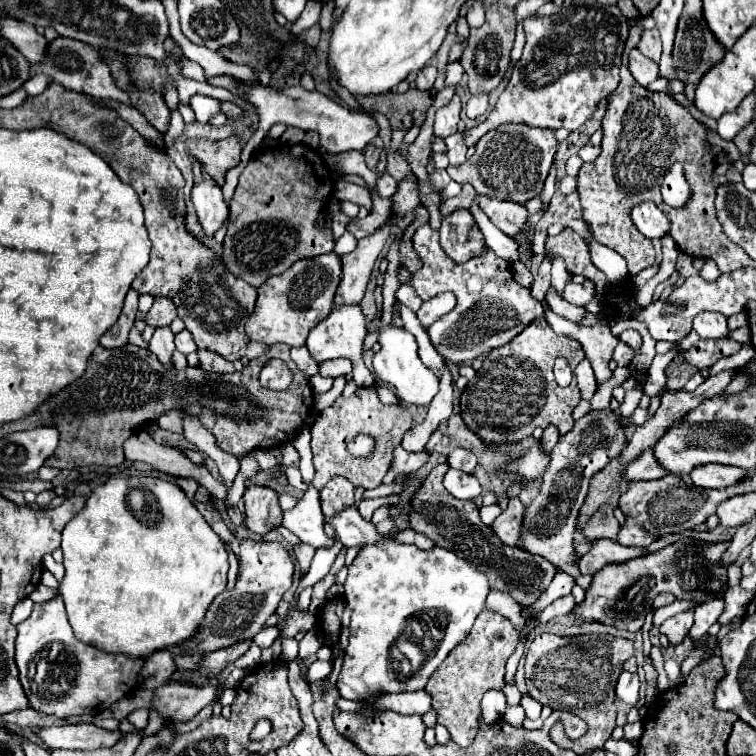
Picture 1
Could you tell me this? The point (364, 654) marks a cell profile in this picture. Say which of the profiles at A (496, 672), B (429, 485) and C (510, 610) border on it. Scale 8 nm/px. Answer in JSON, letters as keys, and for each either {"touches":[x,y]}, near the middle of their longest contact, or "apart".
{"A":{"touches":[452,649]},"B":{"touches":[466,563]},"C":{"touches":[485,598]}}

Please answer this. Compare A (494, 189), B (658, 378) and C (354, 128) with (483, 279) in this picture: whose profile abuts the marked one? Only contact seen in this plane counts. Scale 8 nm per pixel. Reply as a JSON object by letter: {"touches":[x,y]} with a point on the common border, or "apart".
{"A":"apart","B":"apart","C":"apart"}

